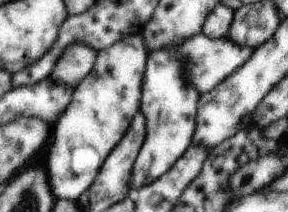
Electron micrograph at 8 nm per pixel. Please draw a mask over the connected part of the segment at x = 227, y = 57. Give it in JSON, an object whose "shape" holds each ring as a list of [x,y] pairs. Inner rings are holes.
{"shape":[[[203,32],[194,37],[187,38],[175,47],[176,52],[183,56],[186,69],[183,70],[187,76],[187,82],[194,87],[198,94],[204,94],[215,88],[219,82],[226,80],[236,69],[242,67],[252,56],[252,50],[248,47],[240,47],[238,44],[228,40],[226,36],[217,39],[208,38]]]}

